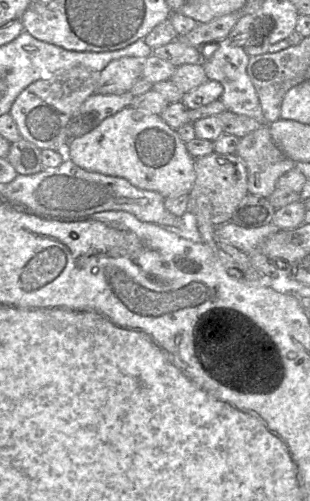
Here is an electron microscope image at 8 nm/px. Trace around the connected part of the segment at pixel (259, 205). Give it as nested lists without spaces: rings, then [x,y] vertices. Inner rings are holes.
[[[249,193],[240,202],[229,222],[244,228],[258,228],[271,223],[275,212],[268,198]]]

